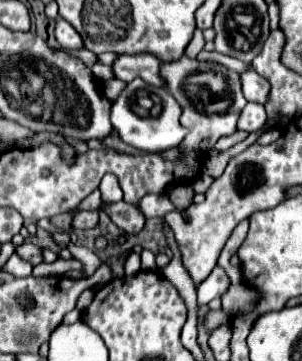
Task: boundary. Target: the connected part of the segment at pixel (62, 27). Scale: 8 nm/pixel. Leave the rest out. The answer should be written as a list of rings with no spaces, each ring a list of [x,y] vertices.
[[[61,17],[57,19],[55,37],[57,37],[57,43],[59,43],[63,49],[81,49],[81,47],[83,47],[81,35],[79,35],[65,19],[61,19]]]

